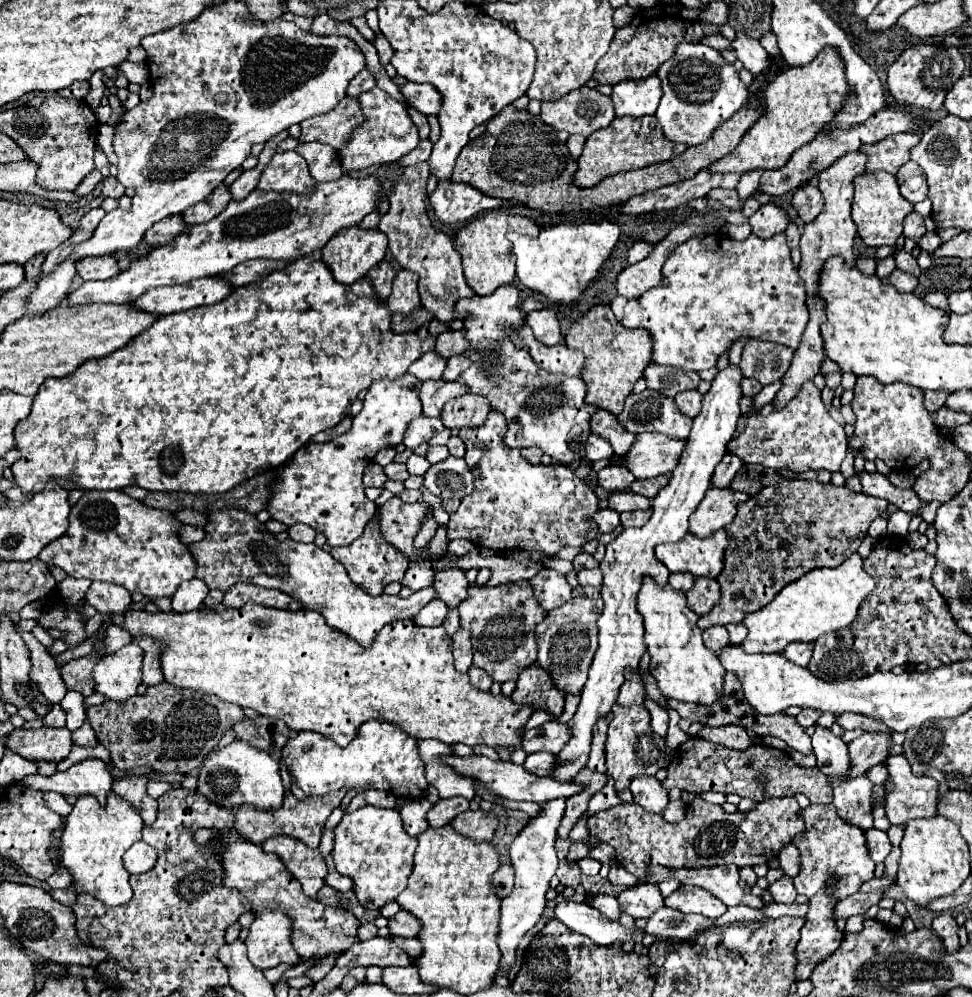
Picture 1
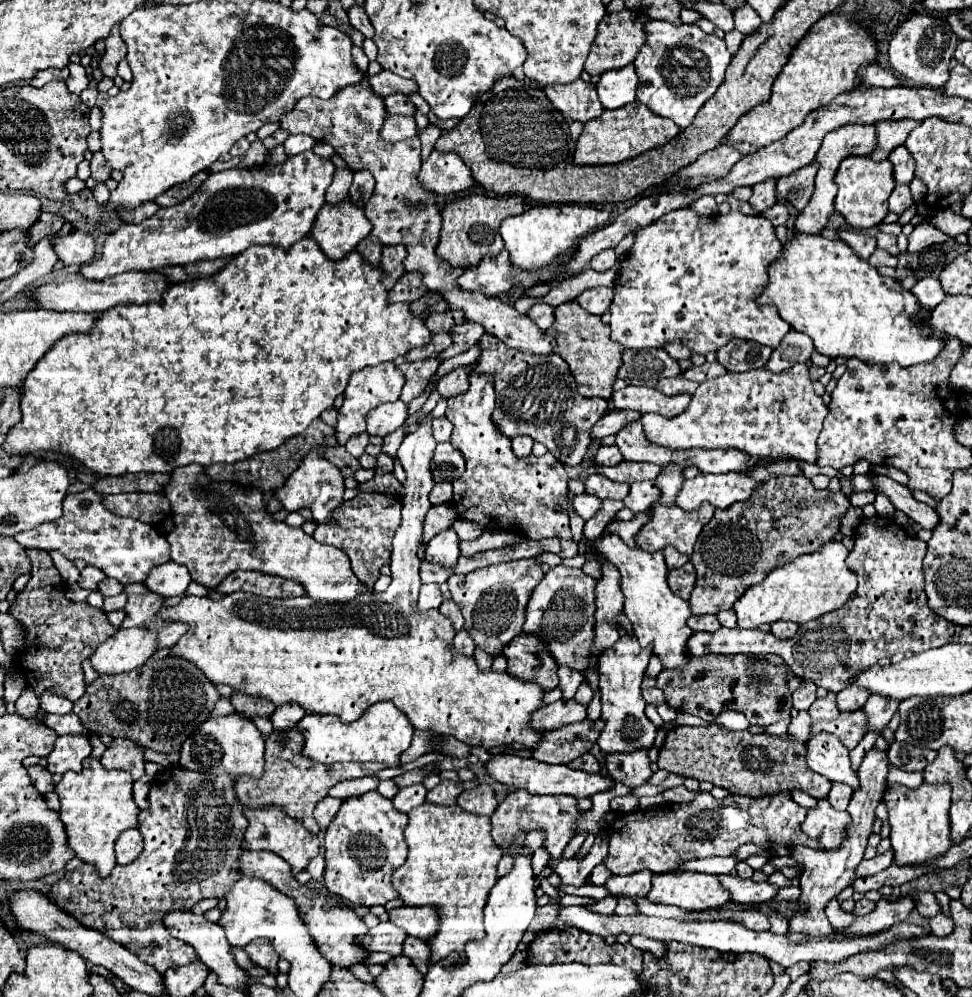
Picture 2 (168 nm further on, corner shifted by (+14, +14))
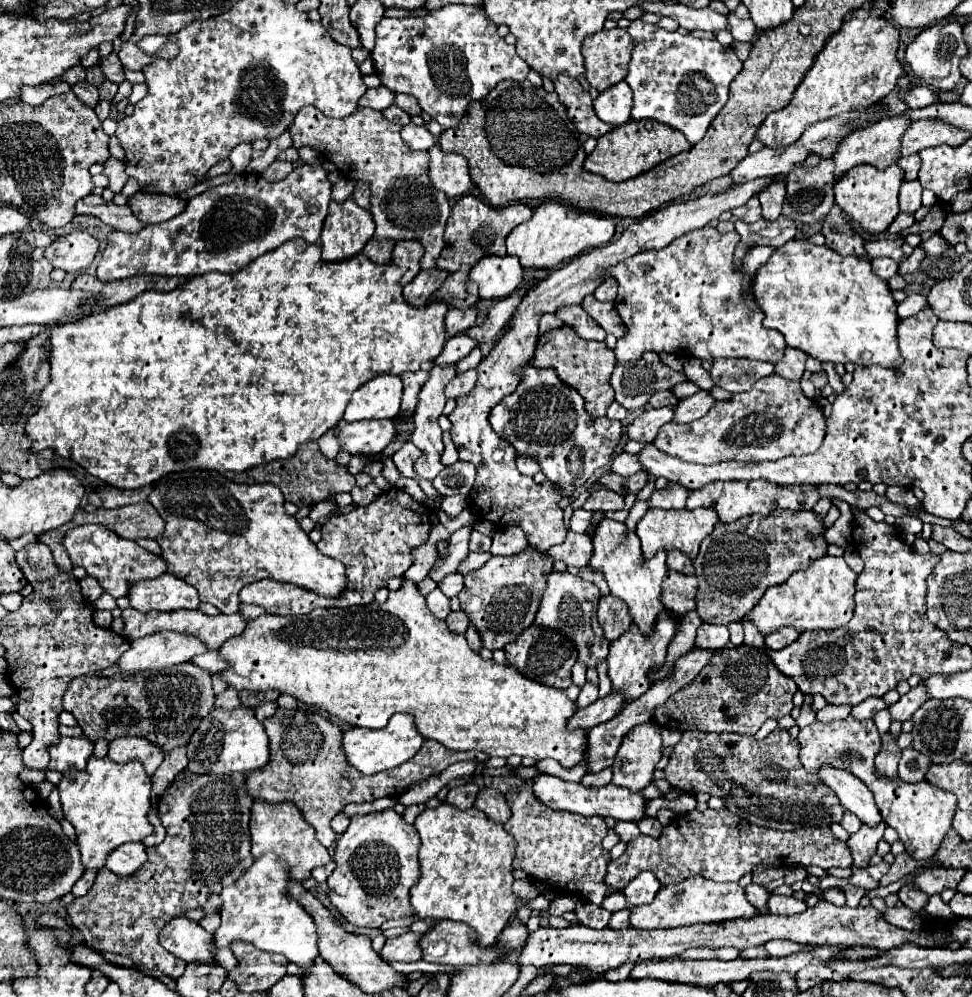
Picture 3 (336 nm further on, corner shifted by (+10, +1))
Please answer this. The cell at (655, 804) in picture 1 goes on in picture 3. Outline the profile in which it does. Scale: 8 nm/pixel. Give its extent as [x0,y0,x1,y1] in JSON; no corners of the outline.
[611,723,661,793]

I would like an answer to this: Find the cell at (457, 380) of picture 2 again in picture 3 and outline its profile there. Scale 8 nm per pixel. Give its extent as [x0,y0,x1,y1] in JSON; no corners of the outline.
[445,369,477,399]

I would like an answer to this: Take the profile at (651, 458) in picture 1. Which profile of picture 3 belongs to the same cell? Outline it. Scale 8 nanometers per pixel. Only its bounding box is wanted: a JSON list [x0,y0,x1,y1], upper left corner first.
[653,375,827,465]

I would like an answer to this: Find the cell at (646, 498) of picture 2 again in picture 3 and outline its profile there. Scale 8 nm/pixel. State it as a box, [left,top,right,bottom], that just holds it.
[647,483,689,509]

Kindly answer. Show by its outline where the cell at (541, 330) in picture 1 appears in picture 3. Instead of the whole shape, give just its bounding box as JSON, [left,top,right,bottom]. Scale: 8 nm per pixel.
[539,313,563,335]

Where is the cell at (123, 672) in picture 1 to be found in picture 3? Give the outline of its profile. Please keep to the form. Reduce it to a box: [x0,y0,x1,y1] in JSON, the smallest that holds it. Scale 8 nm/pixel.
[117,631,207,673]

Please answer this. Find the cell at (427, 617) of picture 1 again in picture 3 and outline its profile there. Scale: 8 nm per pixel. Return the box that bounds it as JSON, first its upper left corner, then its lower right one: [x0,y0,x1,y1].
[427,589,451,619]

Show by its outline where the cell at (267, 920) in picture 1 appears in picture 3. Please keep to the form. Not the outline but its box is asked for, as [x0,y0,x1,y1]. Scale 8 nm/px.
[215,855,319,977]

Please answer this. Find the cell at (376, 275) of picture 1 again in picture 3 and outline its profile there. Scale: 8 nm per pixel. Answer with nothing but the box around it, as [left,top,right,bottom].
[363,239,395,265]

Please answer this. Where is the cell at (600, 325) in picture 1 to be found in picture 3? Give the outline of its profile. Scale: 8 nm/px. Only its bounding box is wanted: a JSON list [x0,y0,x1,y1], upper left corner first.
[533,327,615,417]

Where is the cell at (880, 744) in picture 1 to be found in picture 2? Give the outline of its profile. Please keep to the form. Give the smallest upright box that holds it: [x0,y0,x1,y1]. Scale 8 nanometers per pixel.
[863,696,899,730]

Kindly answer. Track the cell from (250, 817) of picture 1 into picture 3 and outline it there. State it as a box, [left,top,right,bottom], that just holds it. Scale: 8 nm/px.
[245,707,487,847]

